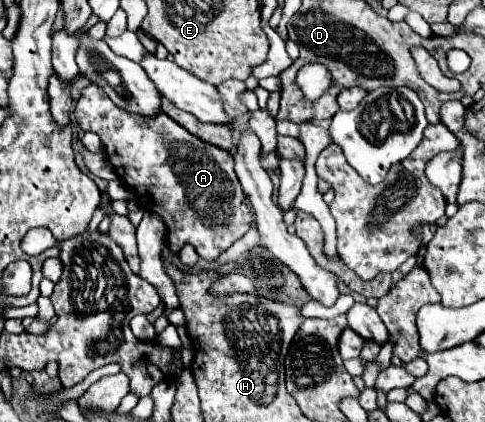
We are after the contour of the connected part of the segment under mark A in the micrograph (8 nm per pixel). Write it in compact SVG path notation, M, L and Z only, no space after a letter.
M92 83L82 90L80 100L74 108L74 116L84 132L94 132L102 138L108 160L112 162L124 184L132 192L136 192L136 202L144 210L158 214L166 222L170 250L178 252L186 242L190 242L204 260L212 262L224 250L228 250L238 238L242 238L250 228L252 210L244 200L240 184L236 182L232 152L196 138L164 112L156 116L130 114L118 108L102 88Z

